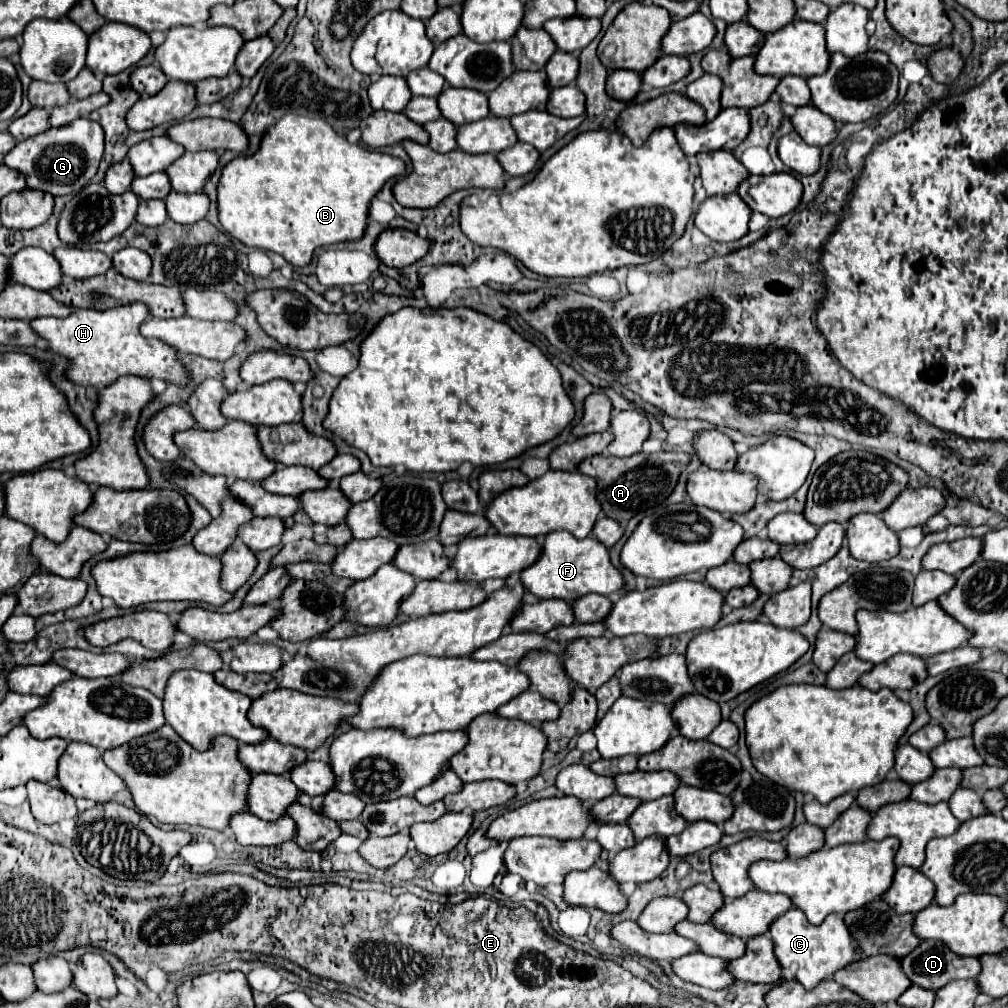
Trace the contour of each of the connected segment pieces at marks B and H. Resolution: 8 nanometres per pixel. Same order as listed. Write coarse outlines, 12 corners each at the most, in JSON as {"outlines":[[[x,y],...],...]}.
{"outlines":[[[284,115],[218,183],[222,227],[306,267],[406,173]],[[142,303],[30,321],[66,377],[184,383],[176,349],[146,339]]]}

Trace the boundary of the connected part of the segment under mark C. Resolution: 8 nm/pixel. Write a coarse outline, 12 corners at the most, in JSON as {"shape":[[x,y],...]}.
{"shape":[[842,915],[772,921],[774,955],[806,989],[862,957]]}

